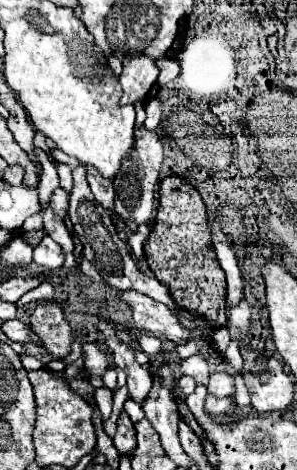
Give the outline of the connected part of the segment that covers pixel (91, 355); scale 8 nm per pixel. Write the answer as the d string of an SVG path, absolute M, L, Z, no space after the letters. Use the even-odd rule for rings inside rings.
M83 342L81 350L83 350L83 356L85 356L85 368L89 370L89 374L101 376L107 370L105 352L97 346L97 342Z

